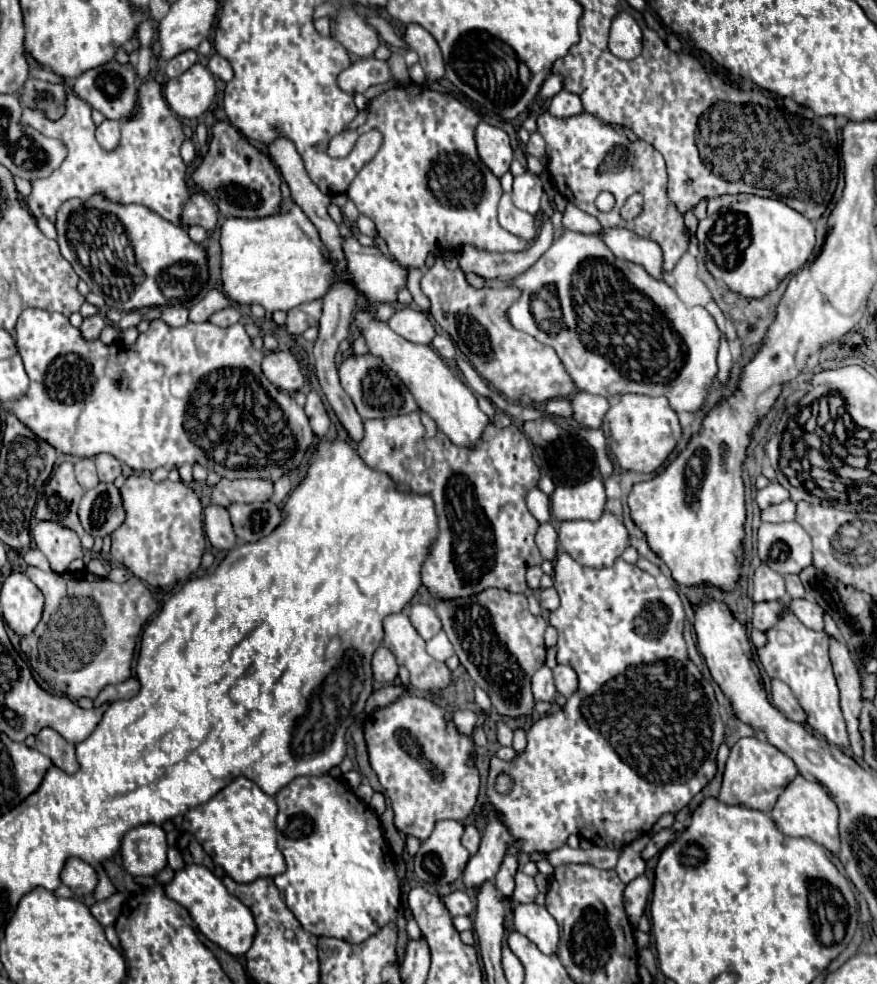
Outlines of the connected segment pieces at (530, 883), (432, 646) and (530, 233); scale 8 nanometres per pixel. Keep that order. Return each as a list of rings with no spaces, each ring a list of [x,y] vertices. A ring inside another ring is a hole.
[[[517,871],[515,875],[515,893],[513,893],[513,901],[515,903],[533,903],[537,897],[537,885],[535,879],[525,875],[523,871]]]
[[[439,631],[431,641],[427,641],[427,651],[429,655],[433,655],[437,661],[445,661],[447,657],[451,657],[455,651],[453,651],[453,645],[449,643],[447,635],[443,631]]]
[[[503,193],[503,197],[501,197],[501,203],[499,203],[499,223],[501,223],[503,229],[511,231],[513,235],[517,235],[517,237],[521,237],[525,241],[531,241],[537,235],[533,215],[517,209],[513,205],[509,193]]]

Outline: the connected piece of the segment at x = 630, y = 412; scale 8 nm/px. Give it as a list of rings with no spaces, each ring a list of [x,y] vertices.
[[[623,395],[619,403],[611,405],[611,409],[607,411],[603,419],[603,433],[611,453],[623,469],[653,473],[677,447],[681,439],[681,425],[677,413],[669,407],[669,401],[665,397]]]

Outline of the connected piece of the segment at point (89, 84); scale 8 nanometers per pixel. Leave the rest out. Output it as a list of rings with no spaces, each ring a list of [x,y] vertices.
[[[109,61],[109,63],[101,65],[101,67],[89,69],[89,71],[85,71],[83,75],[79,75],[75,79],[73,91],[83,101],[87,101],[93,109],[101,111],[107,119],[117,119],[117,121],[131,119],[135,115],[135,111],[137,111],[139,89],[137,89],[137,73],[135,73],[135,69],[133,69],[131,63],[121,65],[117,61]]]

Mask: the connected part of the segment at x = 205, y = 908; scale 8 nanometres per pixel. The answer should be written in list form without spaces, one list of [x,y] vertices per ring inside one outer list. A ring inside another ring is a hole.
[[[187,865],[183,871],[175,873],[173,881],[164,889],[165,893],[169,895],[169,899],[181,903],[191,913],[195,925],[209,941],[217,943],[221,949],[225,949],[227,953],[231,953],[235,957],[241,957],[249,951],[249,947],[253,945],[255,933],[257,933],[253,913],[235,895],[231,895],[225,889],[223,881],[219,877],[215,877],[207,867]]]

